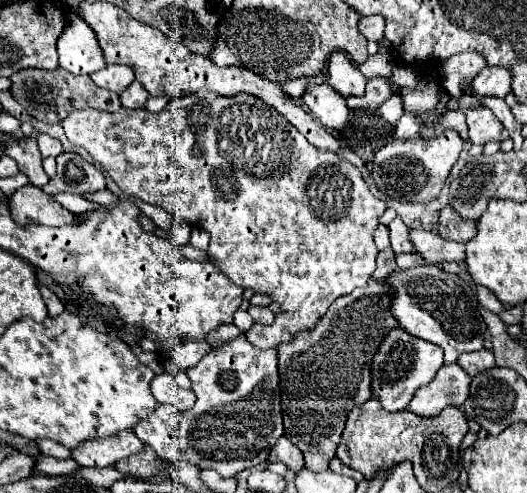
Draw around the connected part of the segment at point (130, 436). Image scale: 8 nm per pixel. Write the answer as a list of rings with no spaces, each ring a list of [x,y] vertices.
[[[124,431],[108,439],[96,439],[74,449],[72,459],[84,467],[110,467],[144,449],[144,443],[132,433]]]

